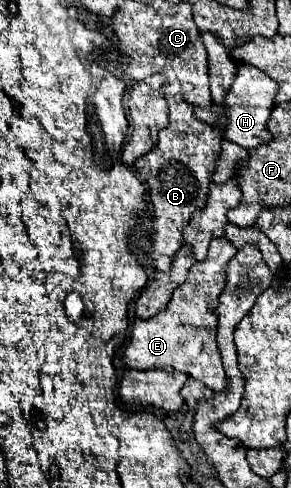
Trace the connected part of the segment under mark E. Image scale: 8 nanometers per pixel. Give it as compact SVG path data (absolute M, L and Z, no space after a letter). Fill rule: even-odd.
M226 237L212 239L206 259L190 267L186 283L174 291L166 309L146 321L134 319L128 343L124 347L124 365L128 369L172 367L192 379L202 381L212 391L222 391L226 387L226 373L216 347L216 307L220 291L226 283L224 269L234 253L236 247ZM178 331L184 331L184 334L178 337Z

